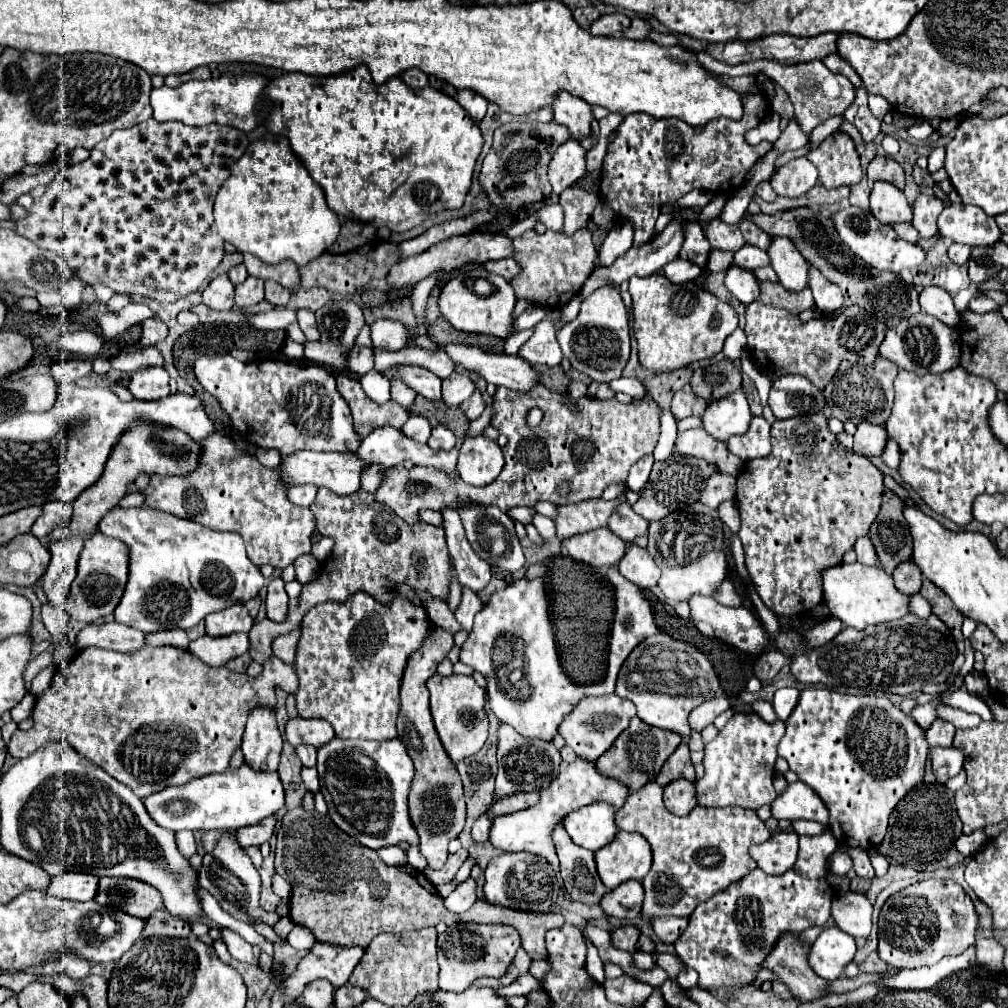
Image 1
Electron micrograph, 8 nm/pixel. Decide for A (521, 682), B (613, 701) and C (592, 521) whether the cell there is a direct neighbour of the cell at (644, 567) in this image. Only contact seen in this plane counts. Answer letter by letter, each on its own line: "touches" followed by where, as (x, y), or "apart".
A: touches (630, 580)
B: apart
C: apart

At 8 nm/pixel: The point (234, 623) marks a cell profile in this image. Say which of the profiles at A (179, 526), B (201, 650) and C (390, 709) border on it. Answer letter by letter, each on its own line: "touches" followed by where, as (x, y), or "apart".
A: touches (224, 609)
B: touches (225, 635)
C: apart

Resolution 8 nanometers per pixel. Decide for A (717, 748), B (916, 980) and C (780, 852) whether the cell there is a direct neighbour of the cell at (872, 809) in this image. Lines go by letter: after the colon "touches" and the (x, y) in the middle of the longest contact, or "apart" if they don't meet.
A: touches (780, 739)
B: apart
C: apart

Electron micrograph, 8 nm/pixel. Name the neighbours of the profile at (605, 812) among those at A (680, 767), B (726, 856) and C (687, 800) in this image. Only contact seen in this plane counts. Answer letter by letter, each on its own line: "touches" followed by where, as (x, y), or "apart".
A: apart
B: touches (615, 821)
C: apart

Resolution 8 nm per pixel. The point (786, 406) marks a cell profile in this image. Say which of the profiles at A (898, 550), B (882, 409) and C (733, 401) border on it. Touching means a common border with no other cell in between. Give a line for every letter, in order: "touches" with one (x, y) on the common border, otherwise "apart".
A: apart
B: touches (824, 397)
C: apart

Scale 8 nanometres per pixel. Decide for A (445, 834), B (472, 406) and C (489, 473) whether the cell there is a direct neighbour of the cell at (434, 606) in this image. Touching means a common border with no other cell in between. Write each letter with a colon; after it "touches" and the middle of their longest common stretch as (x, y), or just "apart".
A: touches (442, 627)
B: apart
C: apart

